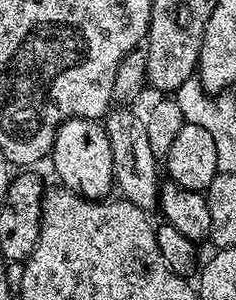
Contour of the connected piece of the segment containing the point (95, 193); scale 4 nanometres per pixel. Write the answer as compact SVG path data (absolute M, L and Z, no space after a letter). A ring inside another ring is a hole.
M69 117L63 121L54 133L54 147L49 160L54 161L54 173L62 180L59 182L71 193L87 197L89 201L100 201L111 196L115 188L112 150L101 120Z

